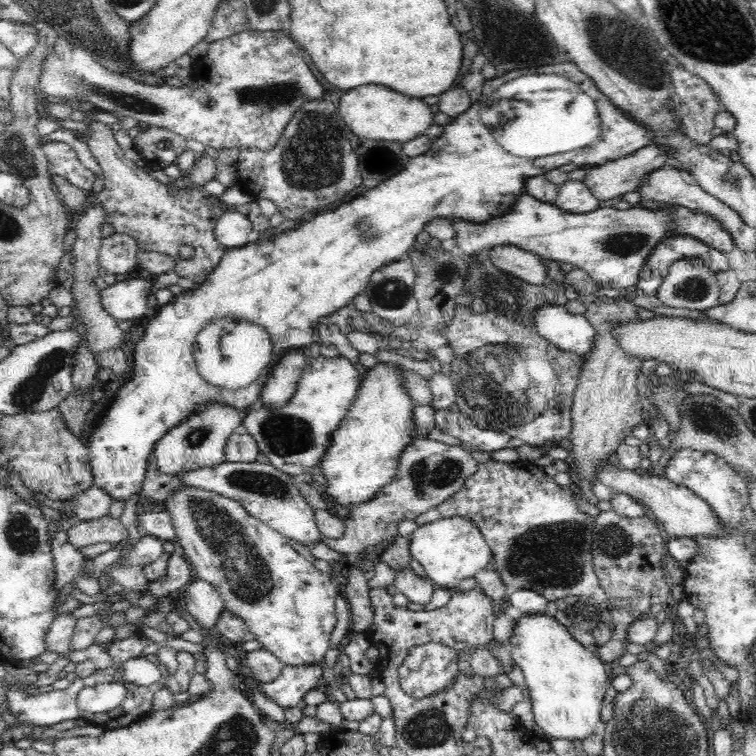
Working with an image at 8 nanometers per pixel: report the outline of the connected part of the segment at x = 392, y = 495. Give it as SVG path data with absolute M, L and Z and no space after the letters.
M416 437L416 440L414 440L412 444L408 445L407 448L404 448L404 452L402 452L402 456L400 460L398 460L398 468L396 468L396 473L394 478L392 478L392 481L389 484L386 484L386 487L383 487L378 493L376 493L374 499L367 500L367 502L364 502L363 504L358 504L349 507L350 516L348 516L348 518L344 520L346 531L344 532L343 536L341 538L338 538L337 540L326 539L325 543L332 550L336 550L339 553L342 553L350 558L357 557L358 554L361 554L362 556L379 554L383 546L390 544L394 540L395 536L398 535L397 524L399 521L401 520L415 521L415 519L418 518L418 516L424 514L424 512L428 512L432 508L438 507L440 504L442 504L443 500L450 499L460 488L462 488L462 486L464 486L466 480L468 480L470 476L473 476L478 471L478 466L479 463L473 458L472 453L466 452L466 450L462 450L461 446L443 444L442 442L437 442L436 440L429 440L428 437L426 438Z

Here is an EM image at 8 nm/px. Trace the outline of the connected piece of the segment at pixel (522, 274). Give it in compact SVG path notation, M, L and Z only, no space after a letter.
M494 246L489 250L492 264L498 269L536 285L550 284L544 259L522 248L512 246Z

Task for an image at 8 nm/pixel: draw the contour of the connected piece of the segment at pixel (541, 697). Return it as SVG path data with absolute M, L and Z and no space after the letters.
M545 612L517 614L514 628L509 653L525 676L535 724L542 729L541 735L571 743L586 740L596 730L603 730L600 709L611 673L597 653L574 640L566 626Z

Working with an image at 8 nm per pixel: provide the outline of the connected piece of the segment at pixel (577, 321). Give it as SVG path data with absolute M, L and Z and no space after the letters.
M542 304L532 312L535 332L562 350L588 357L595 330L582 314L572 314L564 304Z

